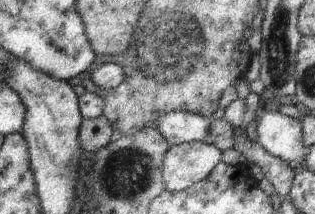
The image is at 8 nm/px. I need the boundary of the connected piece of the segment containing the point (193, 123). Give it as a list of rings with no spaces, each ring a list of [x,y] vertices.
[[[183,111],[163,113],[157,118],[157,129],[170,145],[199,141],[205,143],[210,135],[208,118]]]

